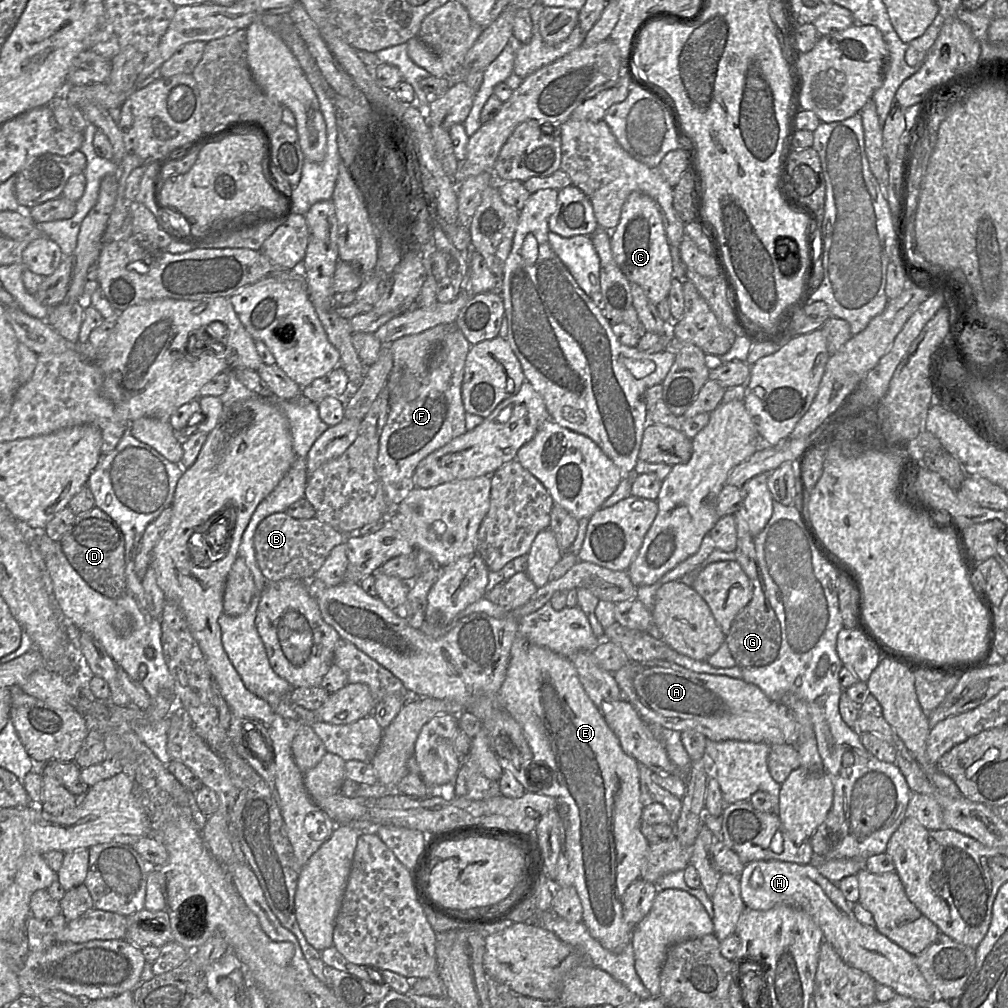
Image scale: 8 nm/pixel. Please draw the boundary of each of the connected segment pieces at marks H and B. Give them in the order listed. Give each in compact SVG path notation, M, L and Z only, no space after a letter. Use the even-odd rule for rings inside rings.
M756 860L745 865L740 876L740 894L747 908L769 910L776 905L790 905L809 914L823 932L823 938L830 943L841 959L850 967L869 974L876 984L890 987L897 995L930 1001L937 996L919 971L915 957L877 931L875 927L861 924L852 911L837 884L821 875L812 863L798 864L780 860Z
M279 512L268 516L258 525L254 535L254 548L258 566L268 581L309 581L315 578L330 551L344 541L343 534L316 517L296 519L285 512Z

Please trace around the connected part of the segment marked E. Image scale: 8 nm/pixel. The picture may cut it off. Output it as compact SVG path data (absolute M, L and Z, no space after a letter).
M517 635L512 643L506 679L495 695L495 698L498 705L507 711L522 727L524 736L533 753L533 763L548 767L552 774L551 780L549 780L547 784L537 783L535 785L540 788L538 789L538 794L551 796L557 800L556 810L559 815L560 853L557 862L557 875L554 887L575 887L583 908L582 922L586 925L591 936L599 941L605 949L613 953L620 953L632 942L632 932L634 929L634 927L627 924L623 918L622 898L627 888L633 882L640 879L650 845L641 833L644 806L640 800L639 763L635 758L627 755L623 751L618 737L606 723L603 713L594 704L583 688L572 660L548 648L533 644L524 637Z

